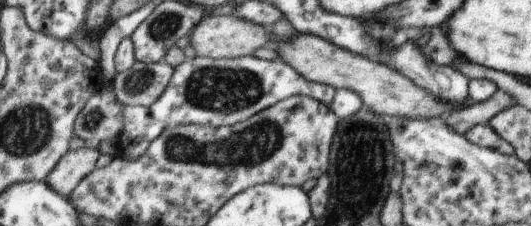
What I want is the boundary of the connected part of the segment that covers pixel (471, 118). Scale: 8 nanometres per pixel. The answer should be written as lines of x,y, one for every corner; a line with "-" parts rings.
498,88
492,97
483,102
470,103
468,107
448,113
443,120
460,135
464,135
468,129
478,124
488,124
490,119
500,111
514,104
511,95

